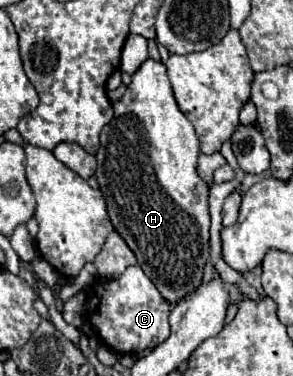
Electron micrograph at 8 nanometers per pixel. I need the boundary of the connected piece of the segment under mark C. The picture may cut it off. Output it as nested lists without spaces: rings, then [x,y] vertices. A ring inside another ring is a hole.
[[[128,267],[116,281],[104,281],[88,291],[86,319],[96,325],[100,339],[118,353],[140,353],[164,343],[170,333],[168,315],[172,305],[160,295],[156,285],[136,267]]]

